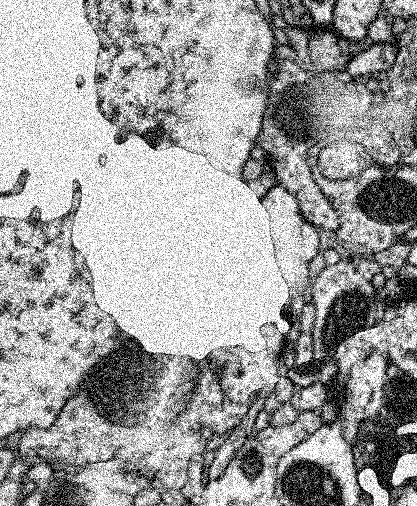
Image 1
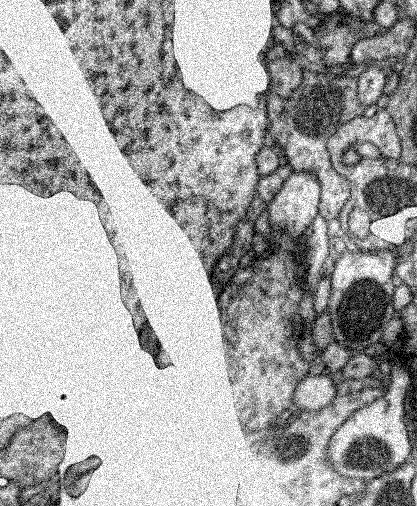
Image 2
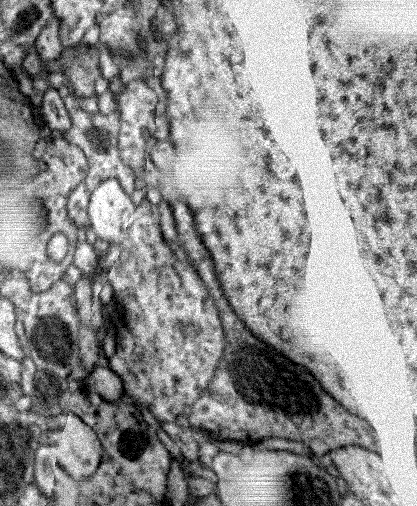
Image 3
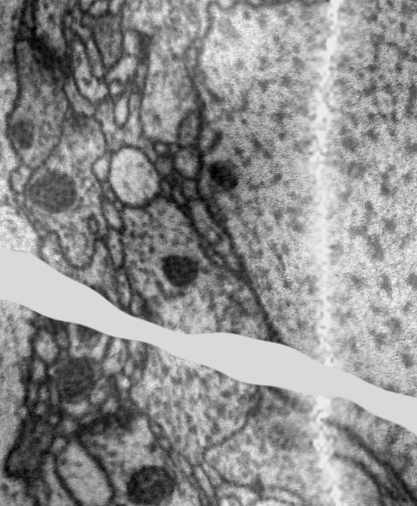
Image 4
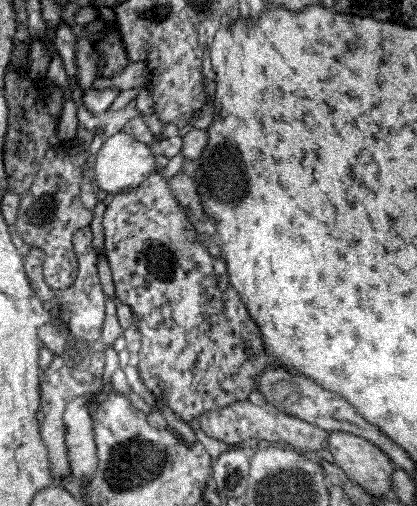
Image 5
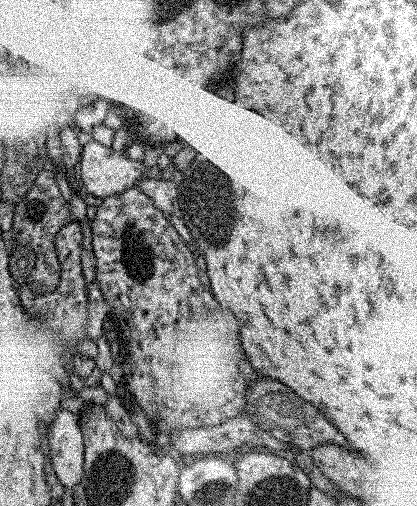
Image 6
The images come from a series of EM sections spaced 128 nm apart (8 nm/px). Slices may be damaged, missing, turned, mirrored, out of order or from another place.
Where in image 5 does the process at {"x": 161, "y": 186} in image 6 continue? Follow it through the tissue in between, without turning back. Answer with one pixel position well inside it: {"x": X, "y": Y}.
{"x": 185, "y": 192}

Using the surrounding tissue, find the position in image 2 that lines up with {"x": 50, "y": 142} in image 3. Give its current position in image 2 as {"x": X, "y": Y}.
{"x": 374, "y": 115}

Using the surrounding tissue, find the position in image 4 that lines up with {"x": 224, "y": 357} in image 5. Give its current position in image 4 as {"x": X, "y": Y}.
{"x": 228, "y": 395}

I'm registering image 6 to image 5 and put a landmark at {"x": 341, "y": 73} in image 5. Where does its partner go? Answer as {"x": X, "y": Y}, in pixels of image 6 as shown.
{"x": 370, "y": 45}

